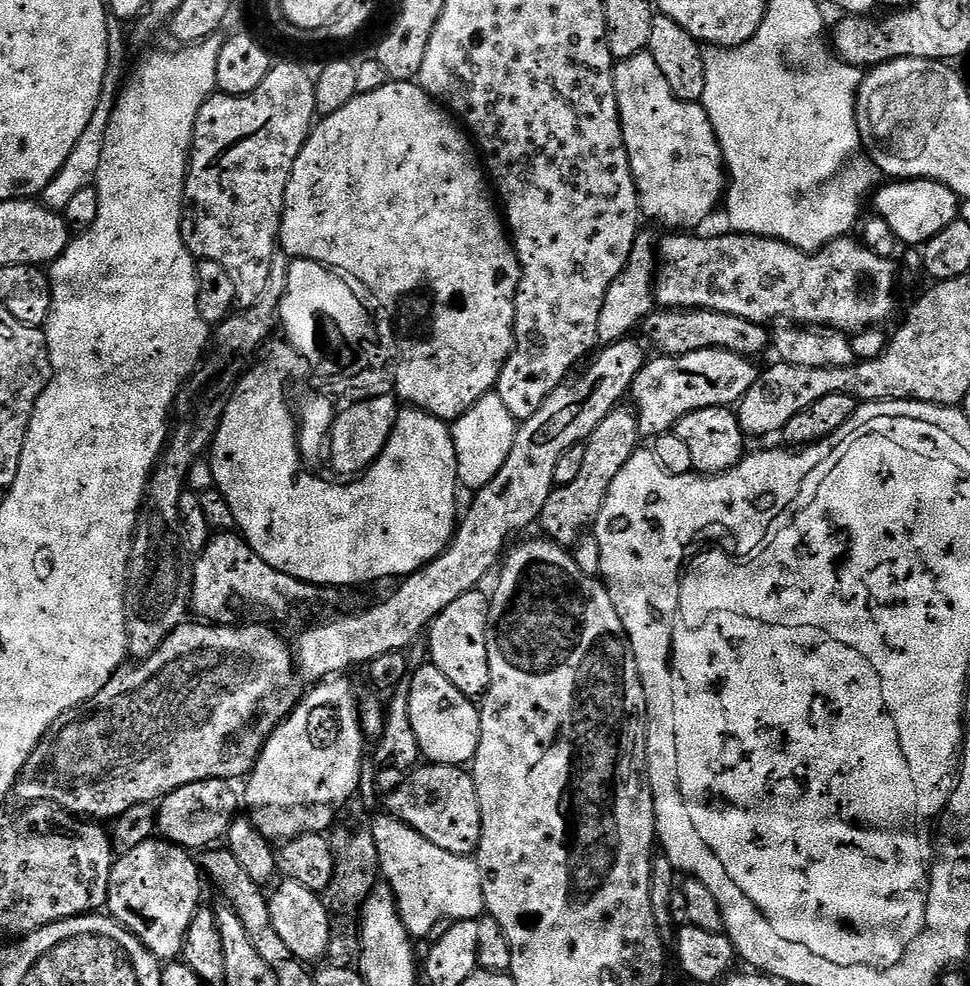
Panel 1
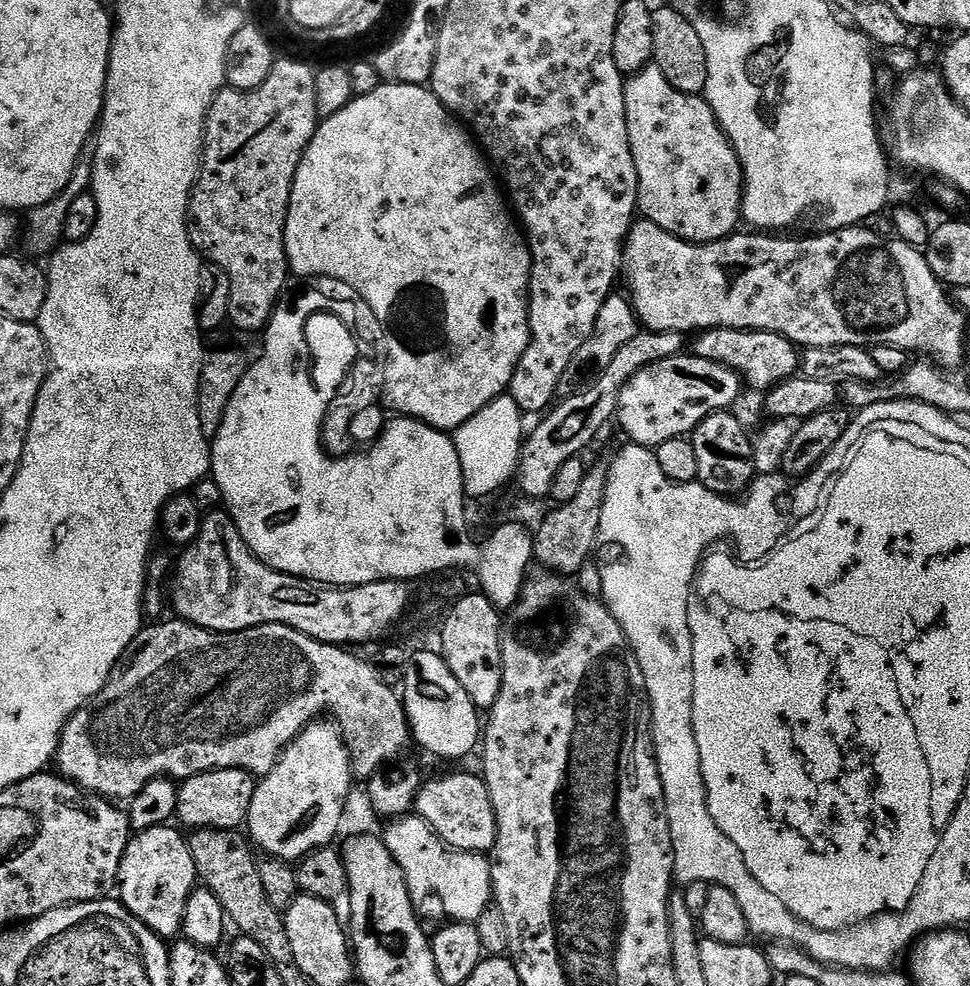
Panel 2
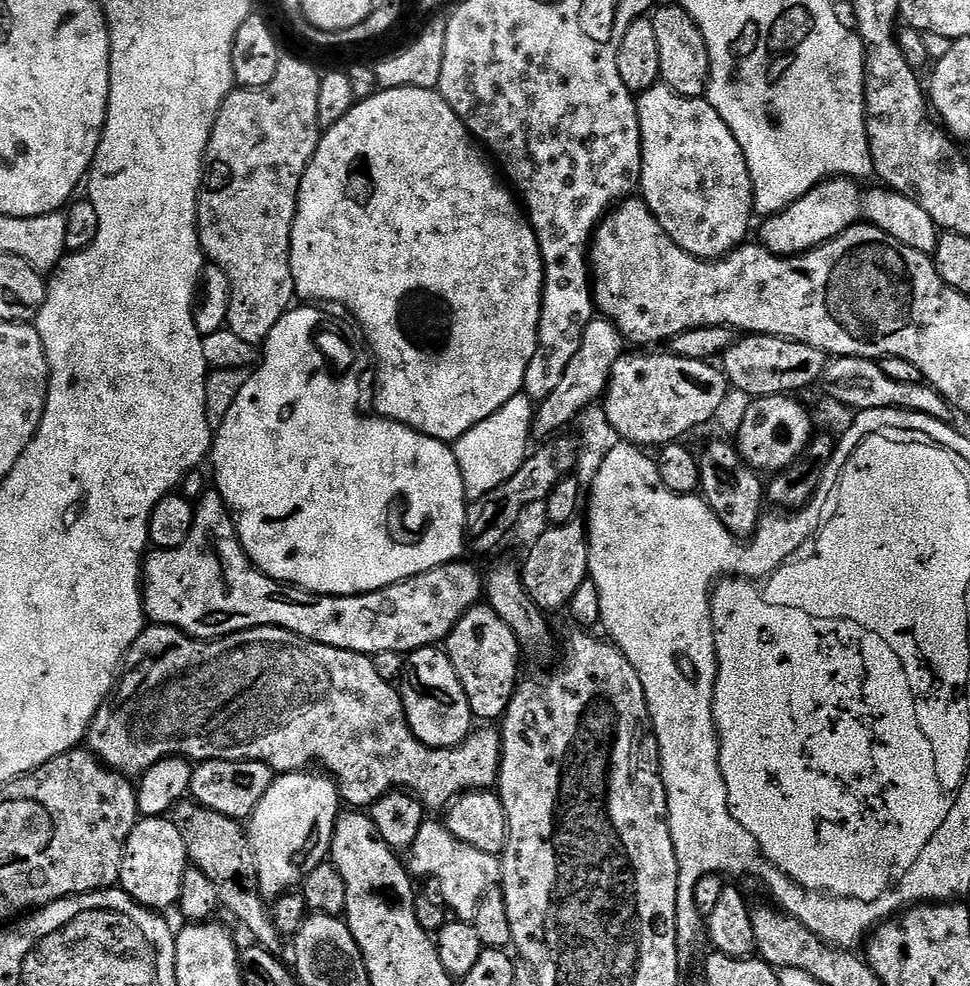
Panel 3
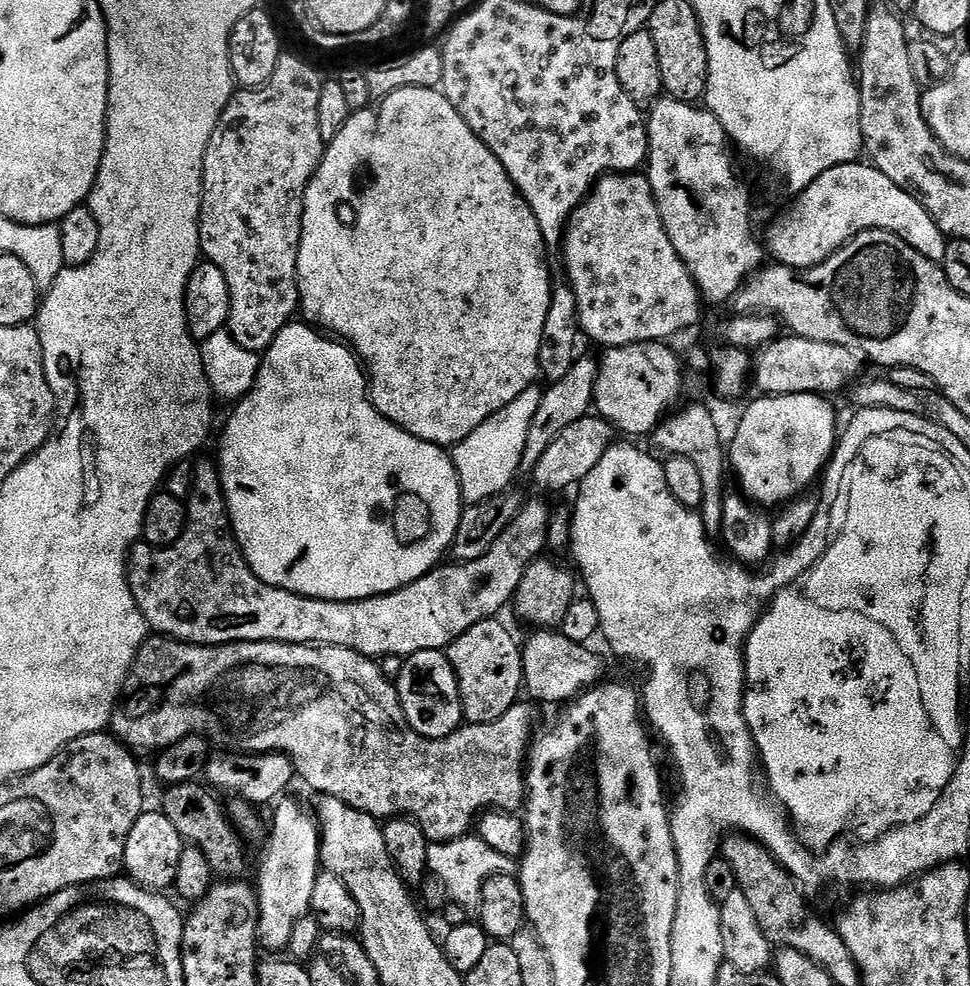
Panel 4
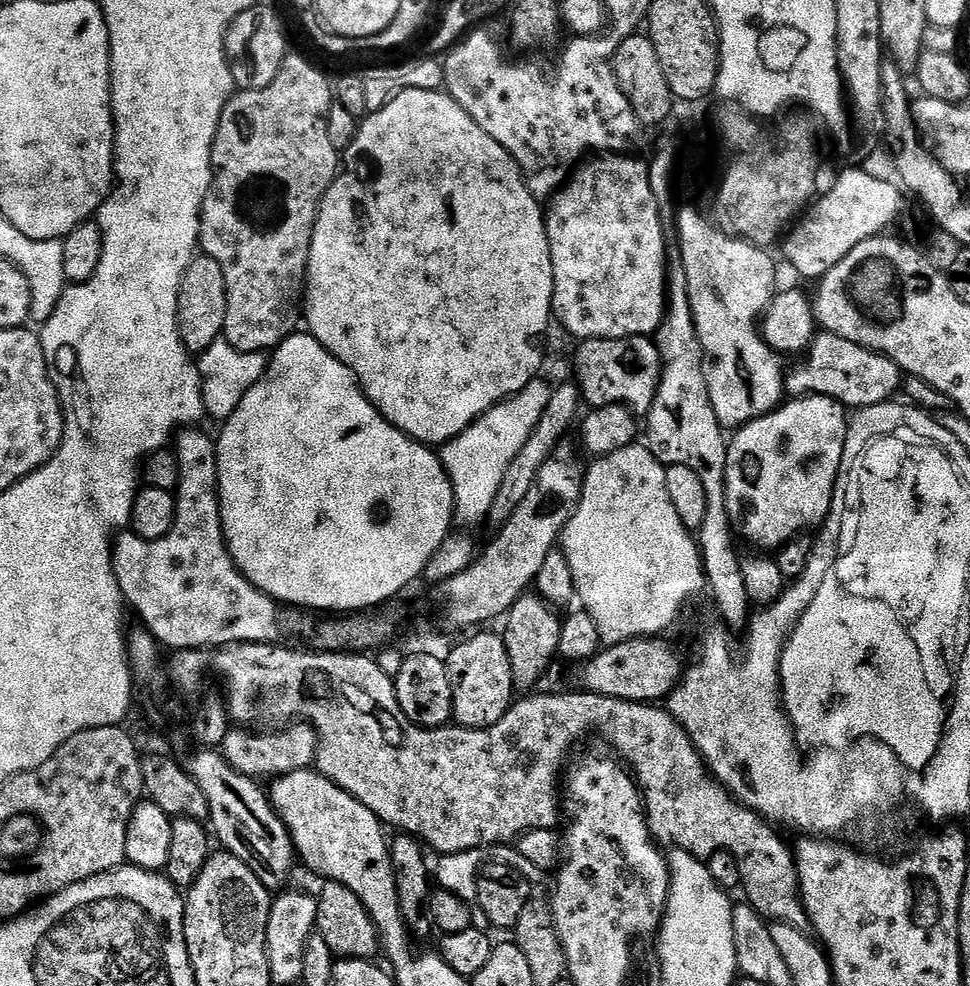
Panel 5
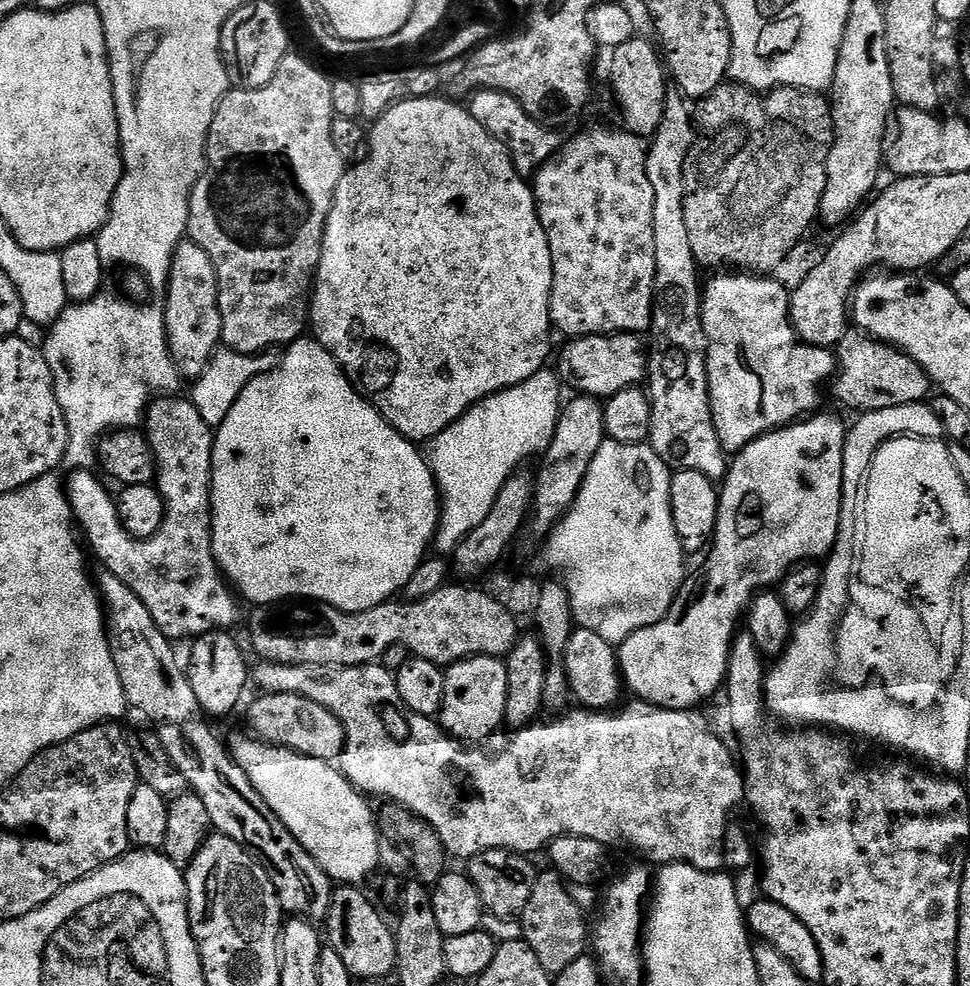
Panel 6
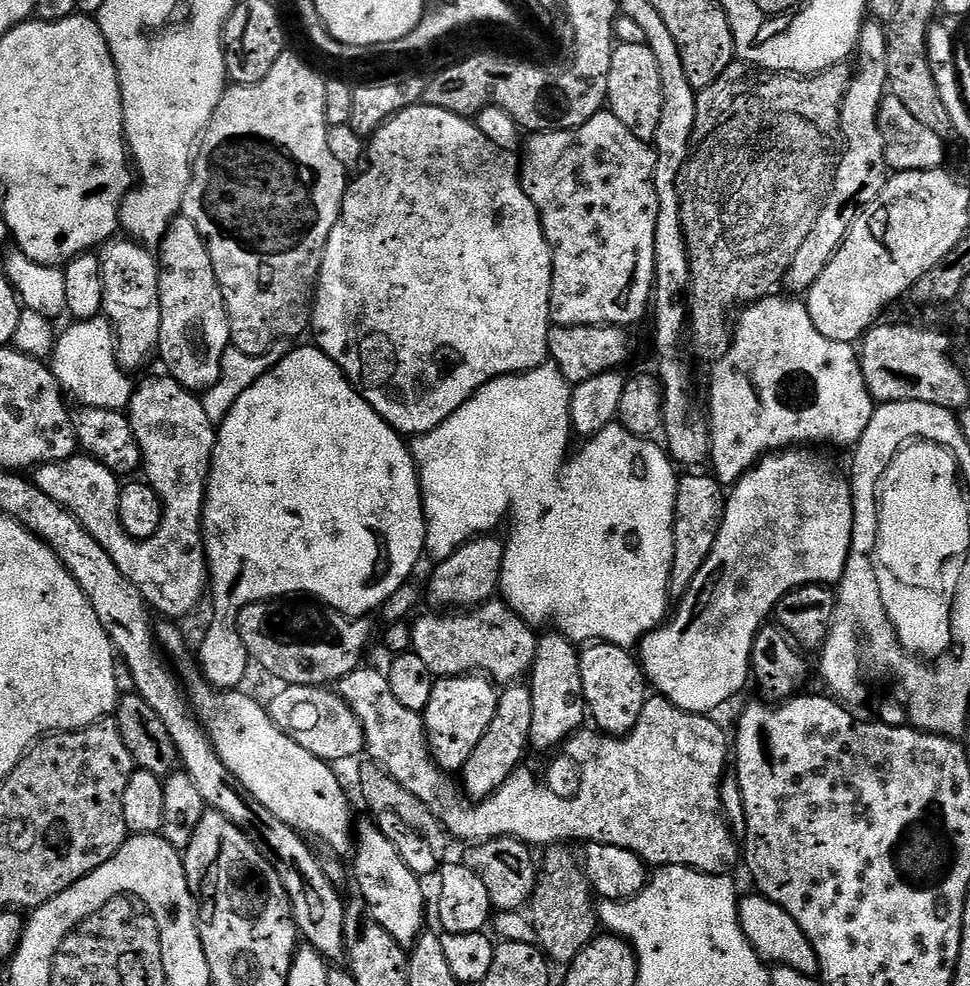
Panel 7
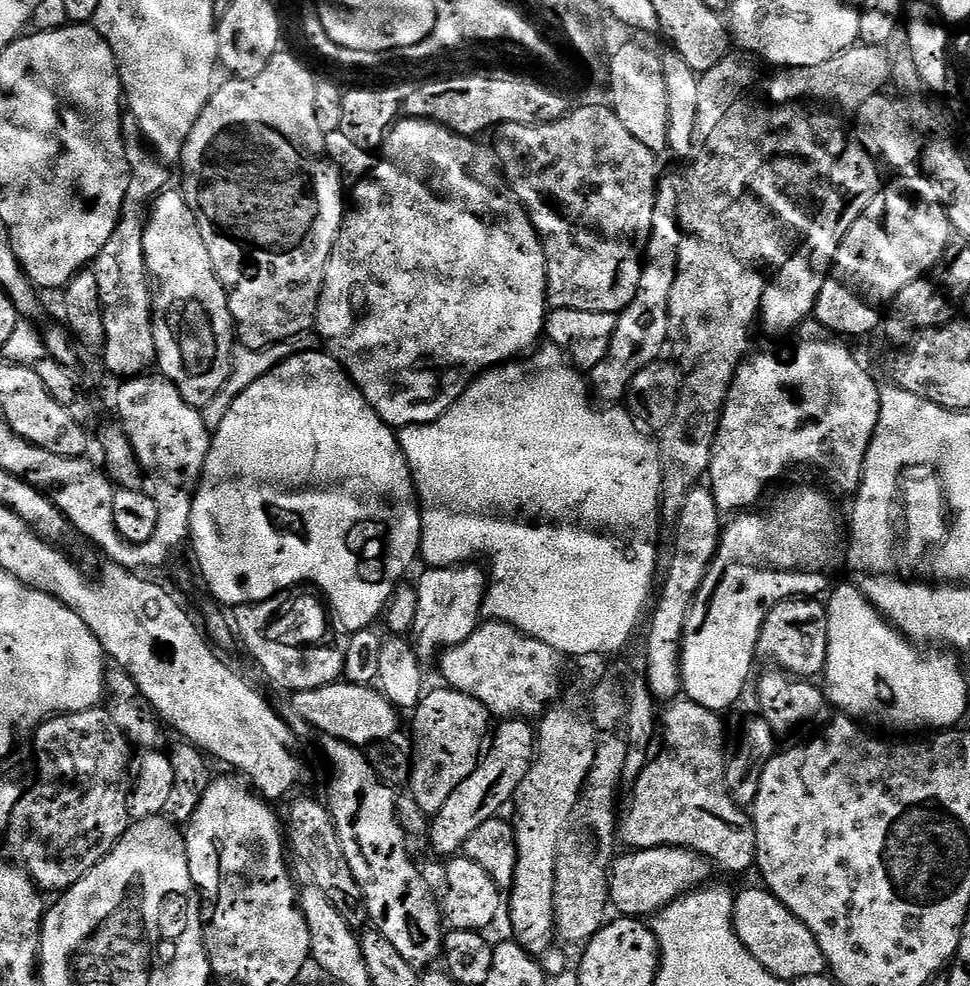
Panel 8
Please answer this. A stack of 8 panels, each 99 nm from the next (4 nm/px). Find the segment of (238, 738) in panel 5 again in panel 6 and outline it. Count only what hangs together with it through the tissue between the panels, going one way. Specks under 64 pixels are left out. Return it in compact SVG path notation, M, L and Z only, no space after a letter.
M265 692L257 697L248 708L251 735L277 748L289 748L291 752L329 762L335 761L344 751L344 728L326 706L318 706L318 702L298 694Z

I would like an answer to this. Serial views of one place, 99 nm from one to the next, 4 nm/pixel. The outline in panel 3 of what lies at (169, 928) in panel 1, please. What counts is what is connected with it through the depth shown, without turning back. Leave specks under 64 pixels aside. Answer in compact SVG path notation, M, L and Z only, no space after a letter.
M140 818L124 843L119 887L123 888L125 896L137 900L144 908L165 910L171 904L172 907L179 905L182 874L186 874L189 866L186 842L182 842L182 834L178 834L178 826L174 826L171 818Z

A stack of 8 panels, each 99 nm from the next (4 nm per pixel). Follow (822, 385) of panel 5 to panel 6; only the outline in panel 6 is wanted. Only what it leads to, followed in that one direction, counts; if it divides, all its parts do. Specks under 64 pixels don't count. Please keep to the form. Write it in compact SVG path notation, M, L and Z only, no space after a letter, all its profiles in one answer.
M859 330L845 331L834 352L836 358L836 396L856 414L890 410L907 404L919 404L929 399L928 375L914 362L914 358L891 348L881 340L874 340Z

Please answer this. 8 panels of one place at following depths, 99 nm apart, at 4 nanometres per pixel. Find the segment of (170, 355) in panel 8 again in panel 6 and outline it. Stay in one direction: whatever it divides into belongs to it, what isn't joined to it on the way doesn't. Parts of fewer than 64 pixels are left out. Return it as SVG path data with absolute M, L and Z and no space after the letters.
M191 238L176 247L172 259L164 321L168 331L168 349L177 368L185 377L200 376L216 349L221 347L222 314L218 306L218 278L210 262L210 254L206 254L206 250Z

